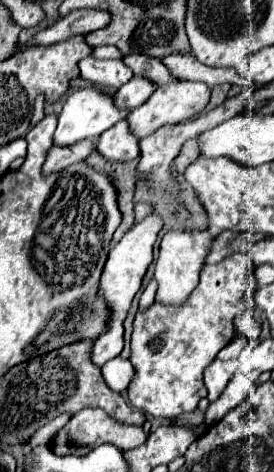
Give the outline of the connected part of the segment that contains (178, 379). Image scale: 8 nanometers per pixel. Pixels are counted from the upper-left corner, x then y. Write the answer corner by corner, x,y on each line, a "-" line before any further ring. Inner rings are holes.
220,261
218,265
204,265
198,287
180,311
154,303
142,315
138,313
130,347
130,361
134,365
134,377
128,385
130,405
160,419
174,419
194,411
198,401
206,397
202,373
216,359
216,353
234,339
232,319
240,311
244,293
254,291
256,279
252,263
-
200,287
216,289
206,291

